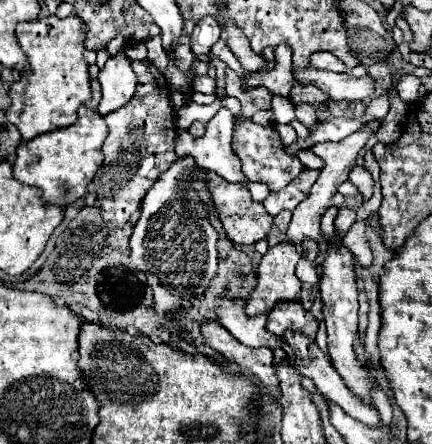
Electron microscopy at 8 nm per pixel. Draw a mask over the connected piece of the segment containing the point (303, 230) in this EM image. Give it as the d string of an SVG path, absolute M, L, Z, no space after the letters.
M372 121L372 123L366 125L362 131L356 131L356 133L348 135L346 139L342 139L342 141L338 141L338 143L330 143L330 141L328 141L328 143L316 143L316 145L312 145L312 151L314 151L318 157L322 157L322 159L326 161L326 165L324 165L324 169L320 171L320 177L318 177L316 185L310 189L310 195L300 203L300 207L294 209L294 217L292 217L290 227L288 227L288 243L292 243L292 245L302 245L304 239L314 239L314 241L318 241L318 237L322 235L322 231L320 231L320 219L322 219L324 211L330 207L332 197L336 195L338 187L340 187L344 181L348 181L348 173L350 173L350 169L356 165L356 155L358 155L358 151L366 145L368 135L370 135L370 133L376 133L378 127L380 127L380 121Z

